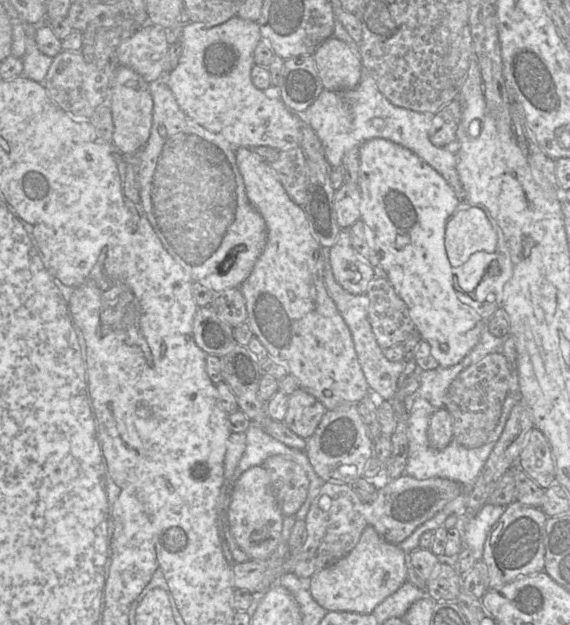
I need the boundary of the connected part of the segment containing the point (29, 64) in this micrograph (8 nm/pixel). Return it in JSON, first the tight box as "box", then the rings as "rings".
{"box":[21,23,53,83],"rings":[[[24,23],[26,34],[26,51],[21,58],[23,62],[23,76],[38,83],[43,83],[52,64],[53,58],[43,54],[37,47],[35,40],[36,26]]]}

